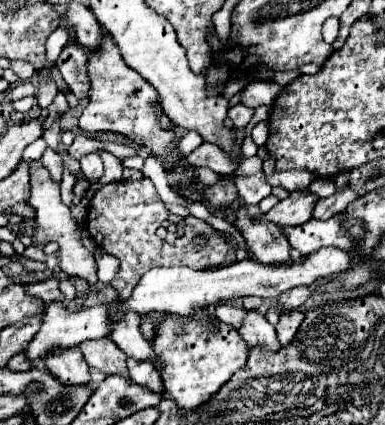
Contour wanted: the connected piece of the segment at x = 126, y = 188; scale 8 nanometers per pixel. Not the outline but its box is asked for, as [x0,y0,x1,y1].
[87,179,227,299]

